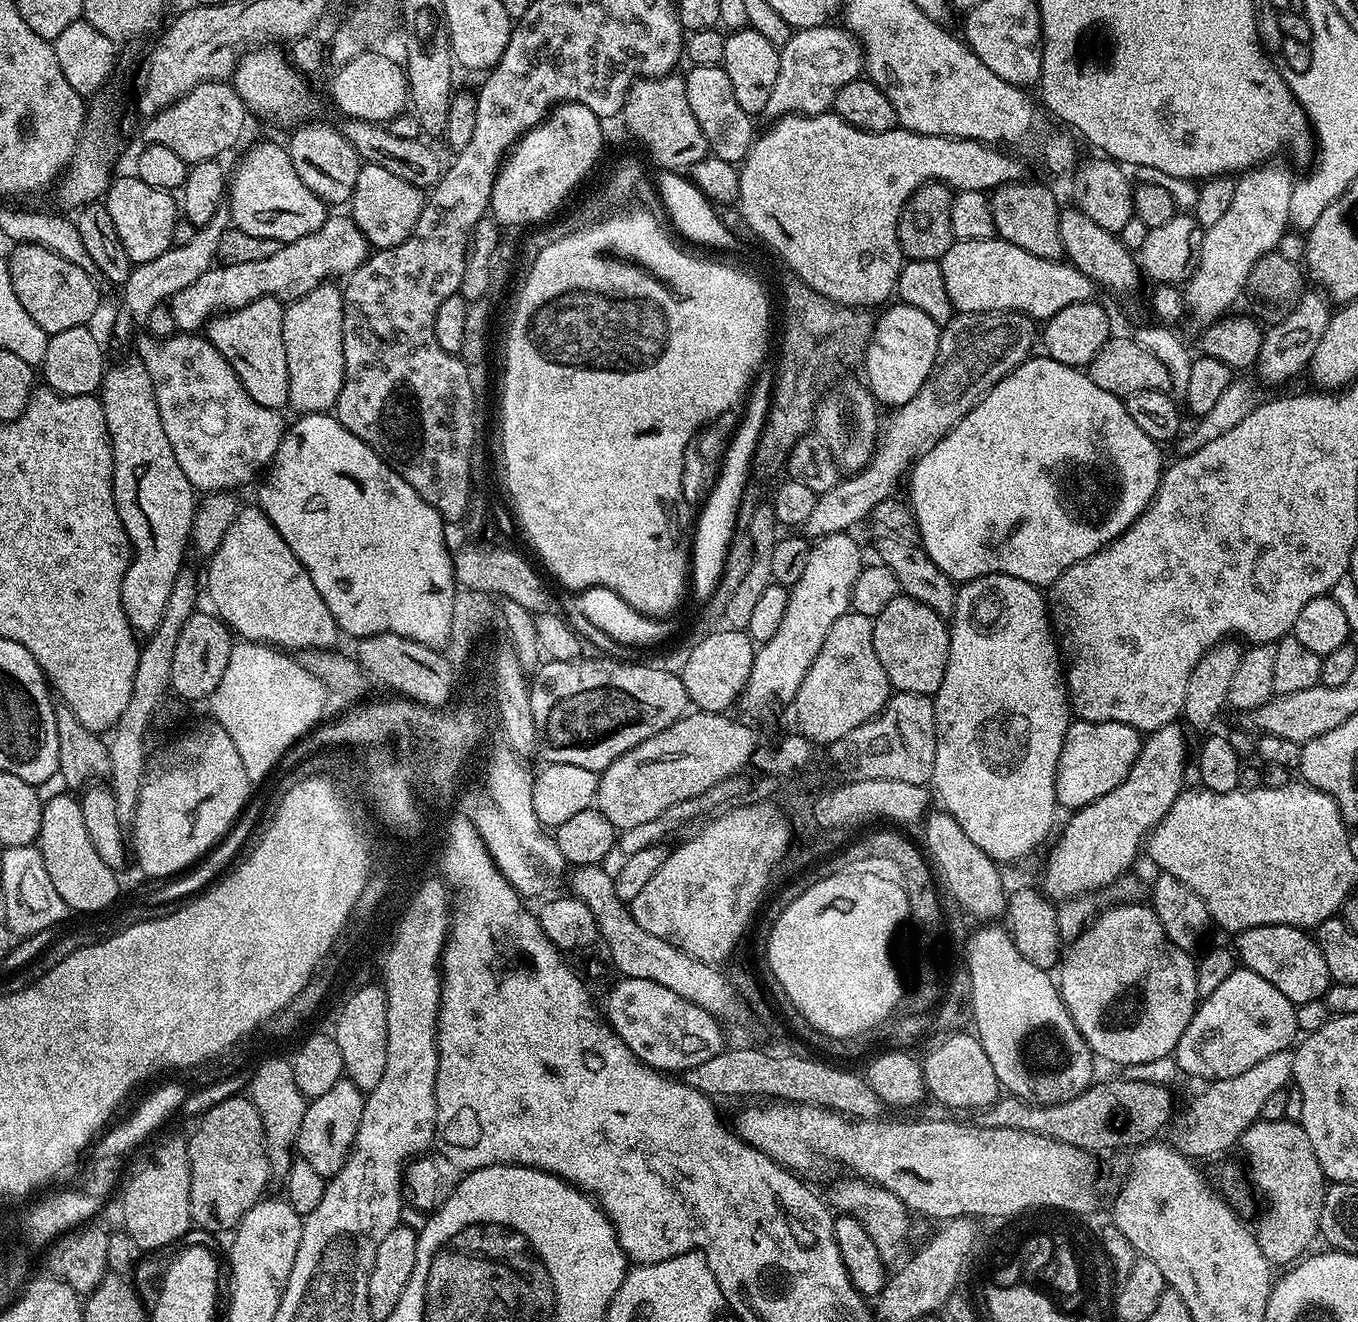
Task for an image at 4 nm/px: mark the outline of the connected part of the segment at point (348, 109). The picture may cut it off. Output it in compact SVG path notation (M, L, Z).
M369 50L339 65L332 80L332 104L341 112L341 117L383 125L405 111L410 104L408 74L397 61L396 64L380 50Z

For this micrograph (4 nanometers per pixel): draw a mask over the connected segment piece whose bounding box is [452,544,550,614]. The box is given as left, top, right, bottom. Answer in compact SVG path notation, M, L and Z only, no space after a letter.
M468 544L455 549L452 565L459 586L475 585L477 589L504 589L507 599L513 599L533 614L549 611L548 588L544 580L532 569L532 564L524 556L511 552L508 548L487 548L484 544Z

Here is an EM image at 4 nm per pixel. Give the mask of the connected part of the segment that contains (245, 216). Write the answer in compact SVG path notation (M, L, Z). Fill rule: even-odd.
M283 143L260 144L237 166L226 188L226 207L238 230L281 242L314 234L326 219L324 201L306 186L306 182L302 182L302 178L298 178L294 162L290 162L290 154Z

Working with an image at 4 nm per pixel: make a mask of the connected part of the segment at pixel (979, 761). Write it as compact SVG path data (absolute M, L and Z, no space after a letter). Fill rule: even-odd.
M992 572L992 573L990 573L990 574L989 574L989 576L983 576L983 577L982 577L982 578L974 578L974 579L973 579L973 580L970 580L970 581L967 581L967 582L964 582L964 583L961 583L961 584L960 584L960 585L959 585L959 588L958 588L958 591L957 591L957 593L956 593L956 605L955 605L955 606L954 606L954 610L953 610L953 611L952 611L952 614L951 614L951 617L950 617L950 627L949 627L949 630L948 630L948 657L947 657L947 658L946 658L946 674L945 674L945 675L944 675L944 677L943 677L943 678L942 678L942 686L938 686L938 690L937 690L937 691L936 691L936 695L935 695L935 696L933 696L933 697L932 697L932 705L933 705L933 706L934 706L934 722L935 722L935 723L936 723L936 745L935 745L935 746L934 746L934 766L933 766L933 767L932 767L932 779L931 779L931 781L930 781L930 784L931 784L931 787L932 787L932 788L933 788L933 789L934 789L934 792L935 792L935 788L934 788L934 787L936 787L936 792L937 792L937 794L938 794L938 795L940 795L940 800L941 800L941 802L942 802L942 803L944 803L944 804L941 804L941 805L942 805L942 808L943 808L943 811L945 811L945 812L948 812L948 813L950 813L950 815L951 815L951 816L952 816L952 817L953 817L953 818L955 818L955 819L956 819L956 821L957 821L957 822L958 822L958 826L962 826L962 831L964 831L964 833L966 833L966 834L967 834L967 836L968 836L968 837L969 837L969 838L970 838L970 842L974 842L974 846L978 846L978 850L982 850L982 851L983 851L983 852L984 852L984 853L985 853L985 854L986 854L986 855L988 855L988 857L990 857L990 858L991 858L991 859L992 859L992 860L995 860L995 861L997 861L997 862L999 862L999 863L1000 863L1000 864L1001 864L1001 865L1004 865L1004 864L1012 864L1012 863L1014 863L1014 862L1015 862L1015 860L1020 860L1020 859L1022 859L1022 858L1023 858L1023 856L1028 856L1028 855L1030 855L1030 854L1031 854L1031 852L1032 852L1032 851L1034 851L1034 850L1035 850L1035 848L1036 848L1036 847L1038 847L1038 846L1039 846L1039 844L1040 844L1040 843L1042 843L1042 842L1043 842L1043 840L1044 840L1044 839L1046 839L1046 838L1047 838L1047 836L1048 836L1048 831L1050 831L1050 830L1051 830L1051 828L1052 828L1052 819L1054 819L1054 818L1055 818L1055 816L1056 816L1056 812L1057 812L1057 813L1058 813L1058 805L1057 805L1057 802L1056 802L1056 770L1057 770L1057 768L1058 768L1058 758L1059 758L1059 757L1060 757L1060 754L1061 754L1061 752L1062 752L1062 742L1063 742L1063 741L1064 741L1064 739L1065 739L1065 738L1066 738L1066 730L1067 730L1067 729L1068 729L1068 726L1069 726L1069 724L1071 724L1071 723L1072 723L1072 721L1073 721L1073 719L1074 719L1074 713L1073 713L1073 711L1072 711L1072 709L1071 709L1071 707L1070 707L1070 701L1069 701L1069 699L1068 699L1068 686L1067 686L1067 683L1066 683L1066 673L1065 673L1065 671L1064 671L1064 669L1063 669L1063 667L1062 667L1062 657L1061 657L1061 654L1060 654L1060 650L1059 650L1059 647L1058 647L1058 641L1057 641L1057 639L1056 639L1056 637L1055 637L1055 635L1054 635L1054 629L1053 629L1053 627L1052 627L1052 625L1051 625L1051 623L1050 623L1050 609L1049 609L1049 607L1048 607L1048 601L1047 601L1047 599L1046 599L1046 596L1045 596L1045 593L1043 593L1043 594L1042 594L1042 593L1040 593L1040 592L1043 592L1043 591L1041 591L1041 589L1040 589L1040 588L1039 588L1039 587L1037 587L1037 585L1035 585L1035 584L1031 584L1031 583L1030 583L1030 582L1026 582L1026 581L1025 581L1025 580L1023 580L1023 579L1022 579L1022 578L1014 578L1014 577L1013 577L1013 576L1007 576L1007 575L1006 575L1006 574L1002 574L1002 573L1001 573L1001 572Z

